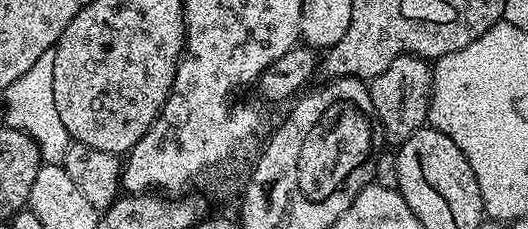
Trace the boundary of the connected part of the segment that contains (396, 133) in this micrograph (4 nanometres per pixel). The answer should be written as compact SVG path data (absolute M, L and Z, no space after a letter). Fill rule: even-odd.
M400 56L374 80L368 81L371 103L379 114L381 130L390 145L400 146L411 134L426 127L429 119L429 99L433 93L433 69L430 61L420 56Z

